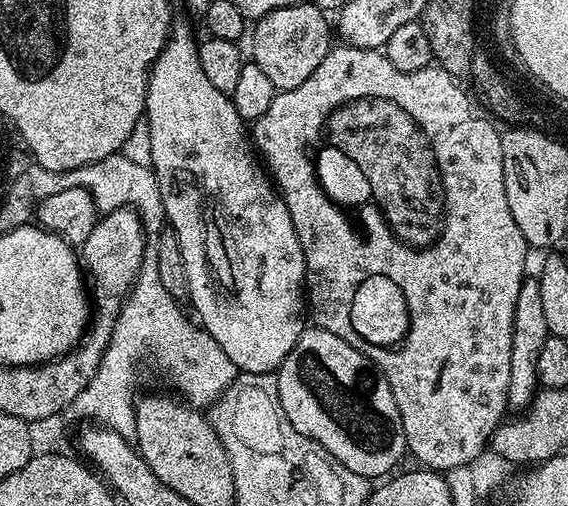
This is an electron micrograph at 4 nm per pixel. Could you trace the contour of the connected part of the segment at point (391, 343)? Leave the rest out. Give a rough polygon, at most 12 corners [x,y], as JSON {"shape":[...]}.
{"shape":[[329,50],[250,138],[407,454],[509,410],[530,248],[438,65]]}

